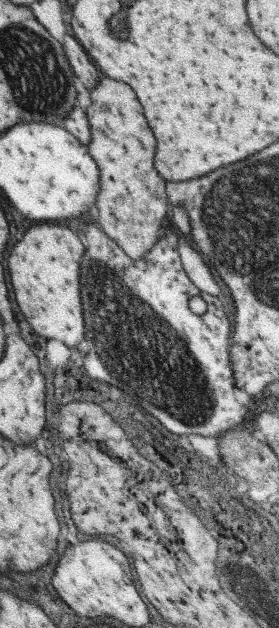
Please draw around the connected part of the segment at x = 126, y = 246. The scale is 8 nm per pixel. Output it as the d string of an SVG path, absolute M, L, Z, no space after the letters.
M109 76L99 78L97 88L91 90L91 106L87 120L91 130L89 154L97 163L101 178L101 192L97 194L99 224L111 238L135 260L143 258L161 238L162 220L167 216L170 200L166 193L166 180L153 170L155 138L143 116L135 92L119 80Z

